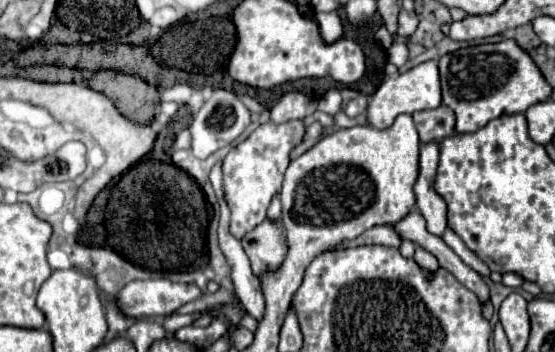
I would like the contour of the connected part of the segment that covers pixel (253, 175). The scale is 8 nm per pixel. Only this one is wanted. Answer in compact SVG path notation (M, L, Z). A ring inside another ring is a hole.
M289 120L283 124L261 124L243 142L239 142L223 160L223 188L231 210L231 234L243 240L257 224L265 220L265 212L273 196L281 190L283 174L291 162L291 150L303 142L305 122Z

